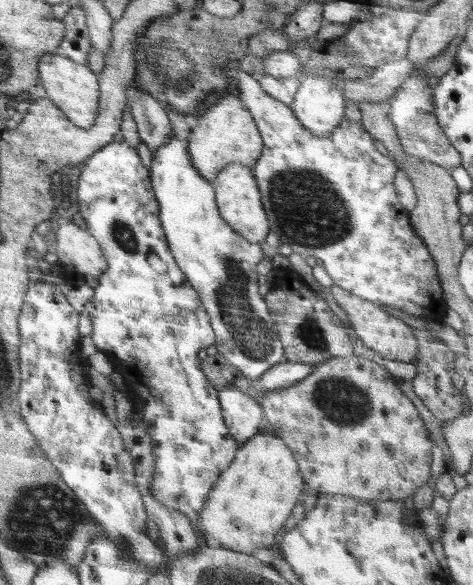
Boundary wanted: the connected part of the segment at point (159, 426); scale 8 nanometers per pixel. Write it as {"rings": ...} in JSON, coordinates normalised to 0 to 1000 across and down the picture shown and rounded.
{"rings":[[[237,239],[233,246],[226,246],[211,258],[188,267],[186,274],[182,274],[182,282],[173,287],[173,292],[169,292],[161,332],[163,345],[167,347],[163,359],[182,378],[186,386],[184,395],[209,412],[230,450],[228,462],[216,468],[192,509],[199,530],[188,535],[195,554],[190,578],[195,578],[199,591],[203,591],[211,602],[218,602],[235,612],[239,632],[258,638],[264,653],[271,655],[266,674],[275,684],[283,689],[300,684],[304,699],[294,701],[294,704],[298,718],[302,718],[302,723],[311,728],[311,740],[319,749],[321,773],[328,786],[326,810],[319,821],[319,844],[323,844],[323,850],[334,860],[347,863],[347,867],[381,872],[381,877],[389,877],[389,880],[397,884],[402,897],[406,897],[410,915],[423,923],[427,932],[438,923],[429,916],[427,906],[423,906],[423,892],[419,892],[425,889],[425,872],[433,867],[436,853],[442,851],[444,839],[450,838],[450,831],[459,826],[469,807],[488,795],[493,785],[499,783],[503,769],[507,769],[507,759],[501,759],[495,749],[486,745],[482,730],[478,728],[474,701],[467,697],[465,689],[465,668],[457,667],[444,651],[440,651],[427,629],[423,629],[423,615],[419,615],[419,609],[414,609],[419,598],[457,588],[457,569],[450,566],[448,550],[442,547],[431,520],[423,520],[423,513],[419,513],[421,501],[416,494],[412,494],[408,487],[397,485],[397,474],[391,470],[391,465],[385,465],[383,456],[374,448],[368,448],[366,429],[357,422],[338,376],[334,376],[334,345],[330,345],[330,338],[326,338],[326,328],[321,328],[317,297],[313,297],[313,291],[300,284],[300,274],[296,274],[292,263],[283,260],[283,253],[275,253],[266,241],[245,243]]]}

